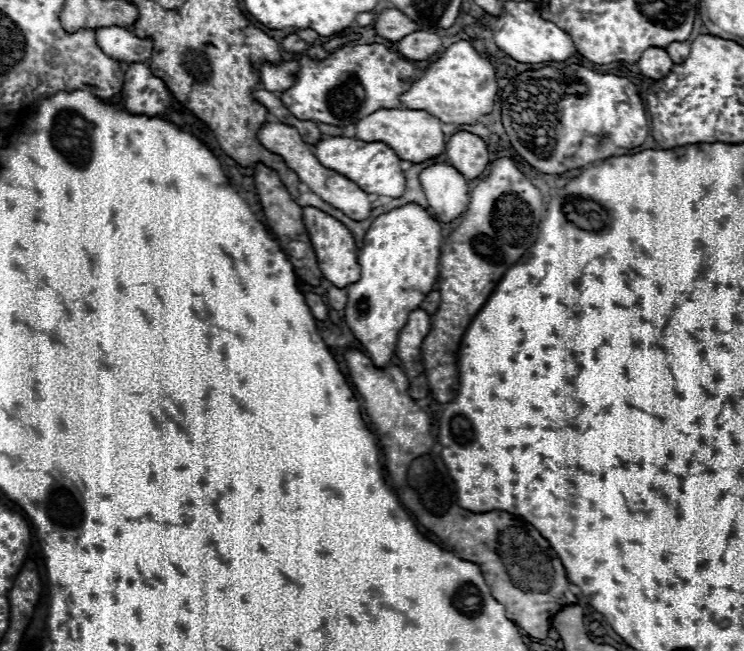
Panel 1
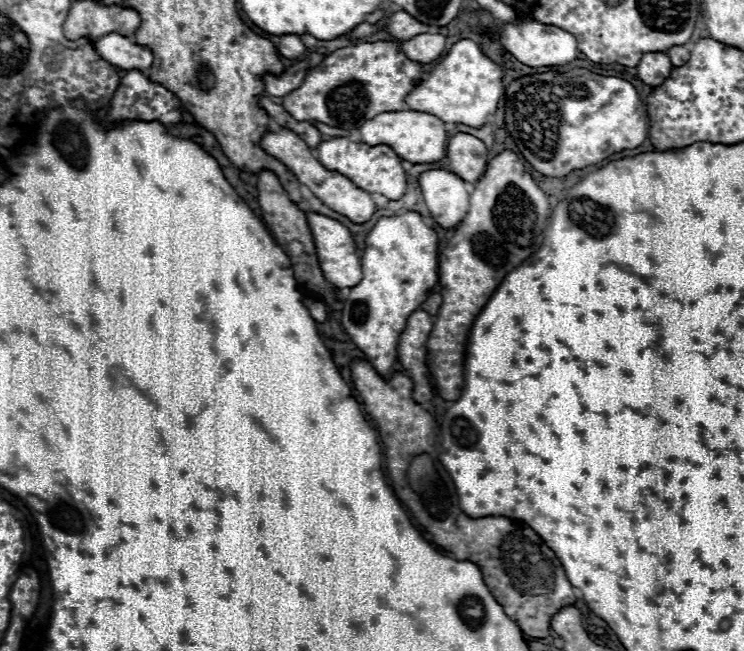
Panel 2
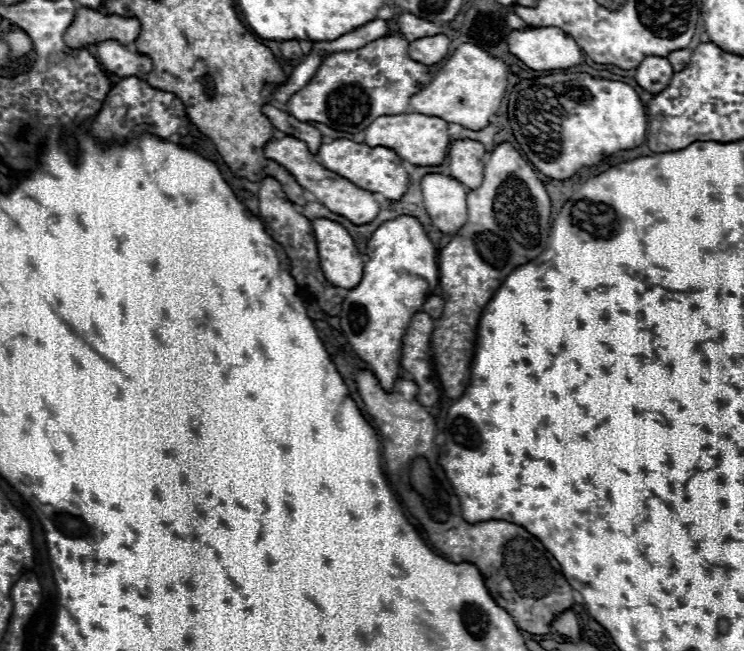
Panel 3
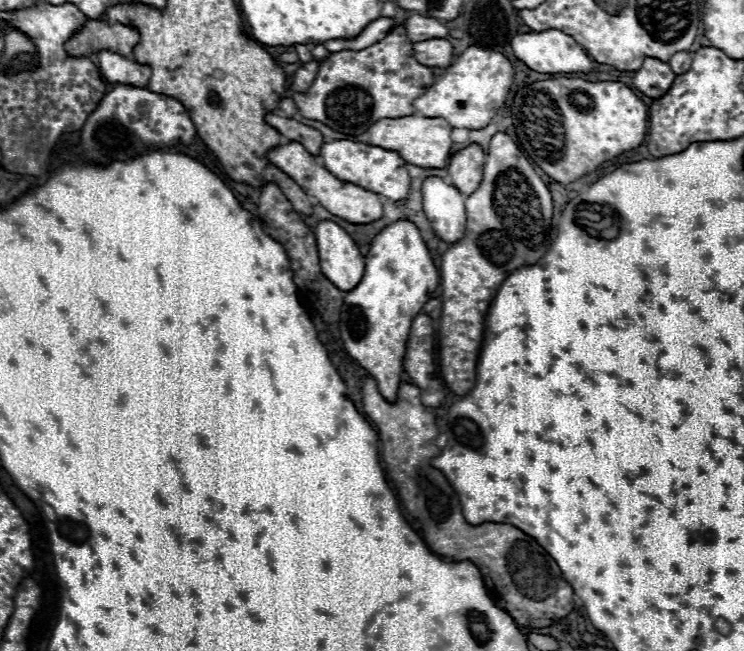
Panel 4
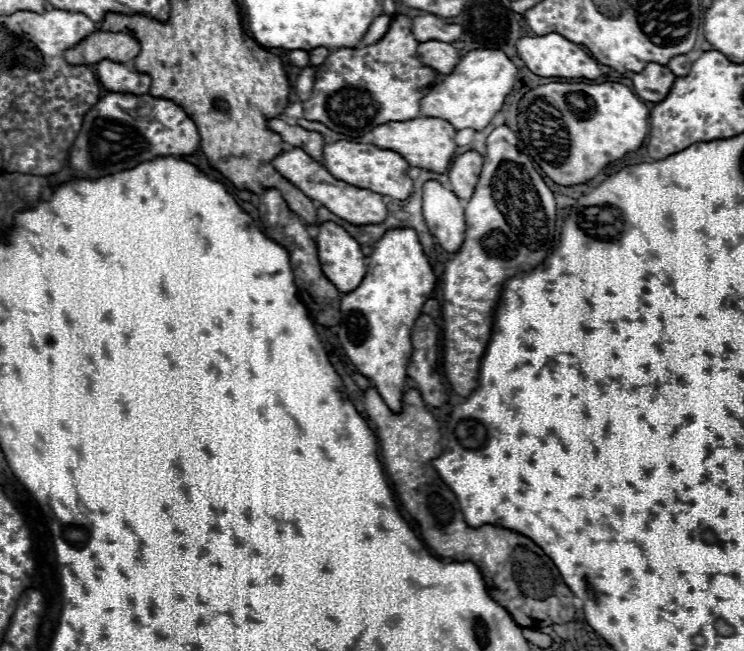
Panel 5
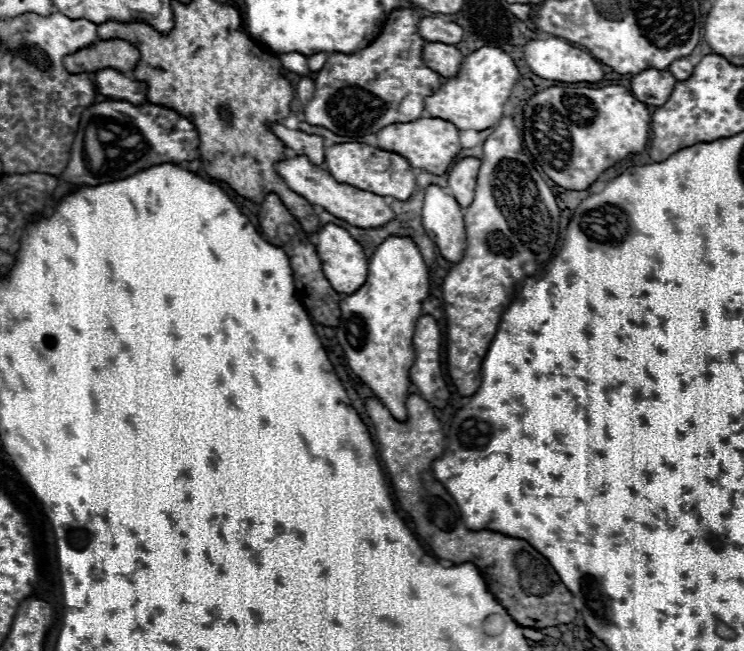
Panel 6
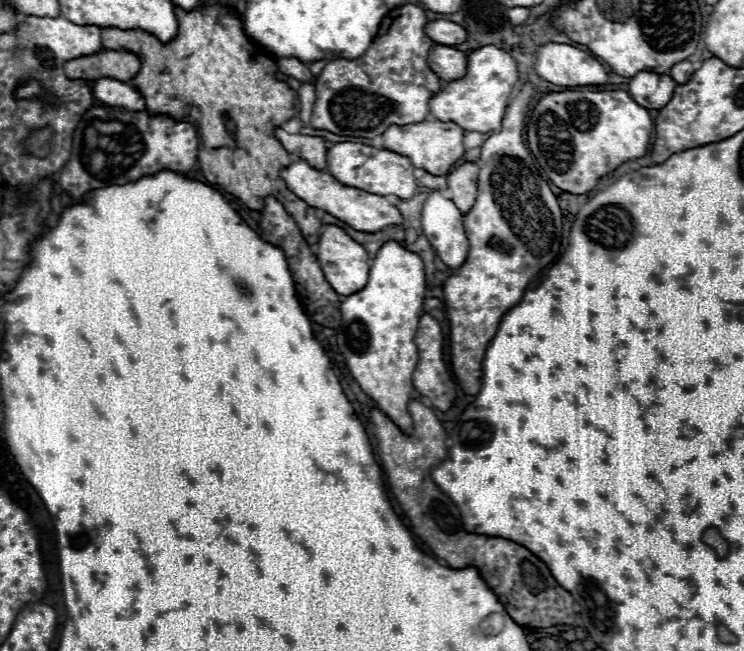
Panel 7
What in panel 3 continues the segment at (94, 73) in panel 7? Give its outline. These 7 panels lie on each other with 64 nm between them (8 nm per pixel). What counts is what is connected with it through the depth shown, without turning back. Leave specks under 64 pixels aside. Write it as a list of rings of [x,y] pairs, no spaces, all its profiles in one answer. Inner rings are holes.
[[[80,6],[72,24],[66,28],[64,42],[70,48],[82,48],[90,44],[98,44],[104,40],[118,40],[122,44],[130,44],[140,34],[138,18],[124,18],[118,14],[106,14],[100,10],[92,10]]]

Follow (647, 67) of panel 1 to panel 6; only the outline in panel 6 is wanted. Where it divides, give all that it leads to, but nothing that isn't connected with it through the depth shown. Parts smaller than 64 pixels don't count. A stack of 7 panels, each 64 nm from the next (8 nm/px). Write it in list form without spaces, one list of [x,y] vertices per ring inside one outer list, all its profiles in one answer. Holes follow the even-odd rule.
[[[648,68],[648,70],[642,70],[640,74],[632,76],[630,90],[640,102],[644,102],[648,106],[662,106],[662,102],[666,102],[666,98],[670,98],[670,94],[674,90],[674,82],[676,82],[676,78],[668,70]]]

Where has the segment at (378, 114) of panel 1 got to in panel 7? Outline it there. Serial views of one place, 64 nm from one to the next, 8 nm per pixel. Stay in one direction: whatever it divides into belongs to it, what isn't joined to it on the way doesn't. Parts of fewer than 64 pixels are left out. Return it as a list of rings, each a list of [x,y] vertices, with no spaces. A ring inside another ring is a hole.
[[[426,120],[426,122],[418,122],[418,124],[406,124],[406,126],[390,126],[384,134],[373,139],[342,136],[346,140],[342,142],[354,142],[366,144],[372,147],[384,146],[386,150],[398,152],[406,158],[410,158],[414,168],[424,168],[426,172],[434,174],[434,176],[442,176],[450,170],[450,166],[466,152],[462,138],[464,138],[464,130],[454,124],[454,122],[440,122],[440,120]]]

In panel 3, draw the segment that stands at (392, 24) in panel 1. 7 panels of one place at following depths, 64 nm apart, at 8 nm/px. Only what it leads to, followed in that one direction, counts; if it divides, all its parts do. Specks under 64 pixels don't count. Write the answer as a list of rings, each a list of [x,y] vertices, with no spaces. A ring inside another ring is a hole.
[[[400,14],[396,18],[396,26],[398,26],[398,32],[408,40],[418,40],[418,38],[424,38],[424,36],[434,36],[440,32],[440,28],[434,24],[434,22],[428,22],[428,20],[422,20],[422,18],[416,18],[414,14]]]

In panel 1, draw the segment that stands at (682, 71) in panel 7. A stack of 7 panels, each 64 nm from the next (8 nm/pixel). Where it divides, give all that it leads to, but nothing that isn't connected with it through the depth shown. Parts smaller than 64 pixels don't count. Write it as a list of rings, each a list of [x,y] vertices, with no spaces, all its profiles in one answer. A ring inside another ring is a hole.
[[[672,42],[670,46],[666,46],[666,52],[670,54],[672,62],[678,64],[690,54],[690,46],[688,46],[688,42]]]

